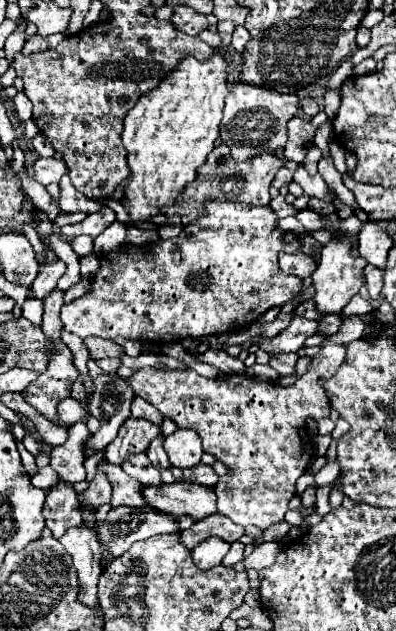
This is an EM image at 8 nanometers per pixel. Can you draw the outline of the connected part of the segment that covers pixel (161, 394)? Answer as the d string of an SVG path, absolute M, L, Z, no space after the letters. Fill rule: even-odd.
M325 340L319 354L311 358L309 370L291 386L255 380L249 374L223 374L217 378L203 378L195 370L167 372L157 368L141 368L129 378L129 386L137 396L153 404L163 416L169 416L179 428L193 428L203 440L203 450L231 470L215 484L219 514L231 518L235 524L253 524L261 530L267 530L271 524L277 524L285 518L285 512L289 510L287 504L295 496L295 482L313 460L313 438L307 434L305 420L329 416L329 398L319 380L331 378L341 366L341 360L345 360L345 344Z

